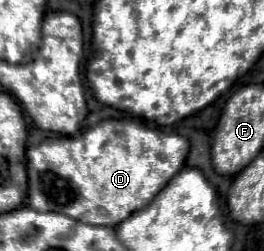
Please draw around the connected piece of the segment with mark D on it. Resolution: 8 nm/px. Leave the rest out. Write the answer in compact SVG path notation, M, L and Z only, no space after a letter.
M107 119L99 122L97 126L89 128L73 136L49 137L37 146L27 148L27 174L29 174L29 206L33 210L39 212L59 212L65 216L71 216L75 220L87 222L87 224L95 224L95 226L117 226L119 222L123 222L133 210L141 208L145 202L149 202L183 166L185 166L185 158L189 154L189 140L177 133L166 133L159 128L152 128L138 119Z

